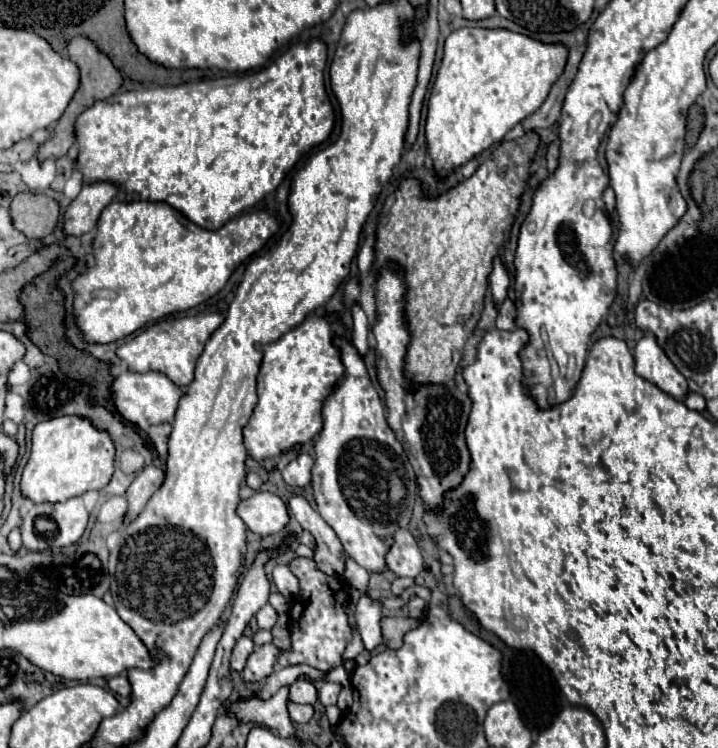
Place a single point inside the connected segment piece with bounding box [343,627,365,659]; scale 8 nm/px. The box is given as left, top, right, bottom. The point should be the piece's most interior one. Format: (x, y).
(356, 646)

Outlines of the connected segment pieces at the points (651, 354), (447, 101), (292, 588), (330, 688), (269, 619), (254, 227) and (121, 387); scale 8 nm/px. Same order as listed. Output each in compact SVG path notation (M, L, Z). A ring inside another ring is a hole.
M645 335L635 345L635 371L639 377L657 385L661 391L675 399L683 399L689 391L687 379L669 363L665 351L661 351L653 335Z
M463 27L463 29L457 29L453 31L447 39L445 39L445 53L443 53L443 61L441 61L441 67L437 71L437 77L435 77L435 83L433 83L433 89L431 89L431 95L429 95L429 105L427 105L427 119L425 119L425 141L427 141L427 151L429 151L429 157L433 159L433 169L439 177L449 177L455 169L459 169L461 165L465 165L471 157L479 155L481 151L489 149L493 143L501 141L503 135L513 129L517 123L521 123L525 117L529 117L533 111L537 111L537 107L541 107L541 103L545 101L551 85L559 79L563 67L565 67L565 61L567 61L567 49L557 43L557 45L545 45L545 43L539 43L527 35L521 35L521 33L513 33L513 31L507 31L507 29L469 29L469 27Z
M277 565L273 569L273 581L279 589L279 593L285 597L285 599L295 599L297 597L297 591L299 591L299 579L291 573L291 569L287 565Z
M325 683L325 685L321 687L321 691L319 691L319 701L321 701L325 707L335 705L339 691L341 691L341 685L337 685L337 683Z
M267 603L265 607L259 609L259 613L255 617L257 617L257 623L259 623L261 629L271 629L275 625L275 621L277 621L277 611Z
M113 201L103 209L97 221L97 235L93 239L91 249L95 265L77 275L71 283L75 293L73 315L77 329L81 331L87 343L111 343L135 333L147 323L155 323L171 313L187 311L217 295L225 287L231 273L247 257L257 253L277 229L279 221L267 211L243 213L227 221L221 229L207 231L191 223L187 217L183 217L167 203Z
M125 371L117 377L113 377L109 399L115 405L117 413L125 421L135 425L139 431L147 431L151 425L173 421L173 415L175 415L175 409L177 409L181 395L183 395L183 391L177 385L173 385L173 381L169 381L161 373L155 373L155 371L149 371L149 373Z

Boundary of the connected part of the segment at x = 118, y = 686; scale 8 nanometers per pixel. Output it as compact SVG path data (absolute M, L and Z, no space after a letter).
M125 673L107 679L107 685L109 685L109 689L111 689L113 693L117 693L117 695L123 695L123 697L129 697L129 695L131 695L131 685L129 685Z

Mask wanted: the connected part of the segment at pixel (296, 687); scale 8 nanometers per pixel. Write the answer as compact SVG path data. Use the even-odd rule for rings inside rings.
M297 679L291 687L291 693L289 693L289 699L293 703L309 703L313 705L317 701L317 689L313 683L309 683L309 679Z

